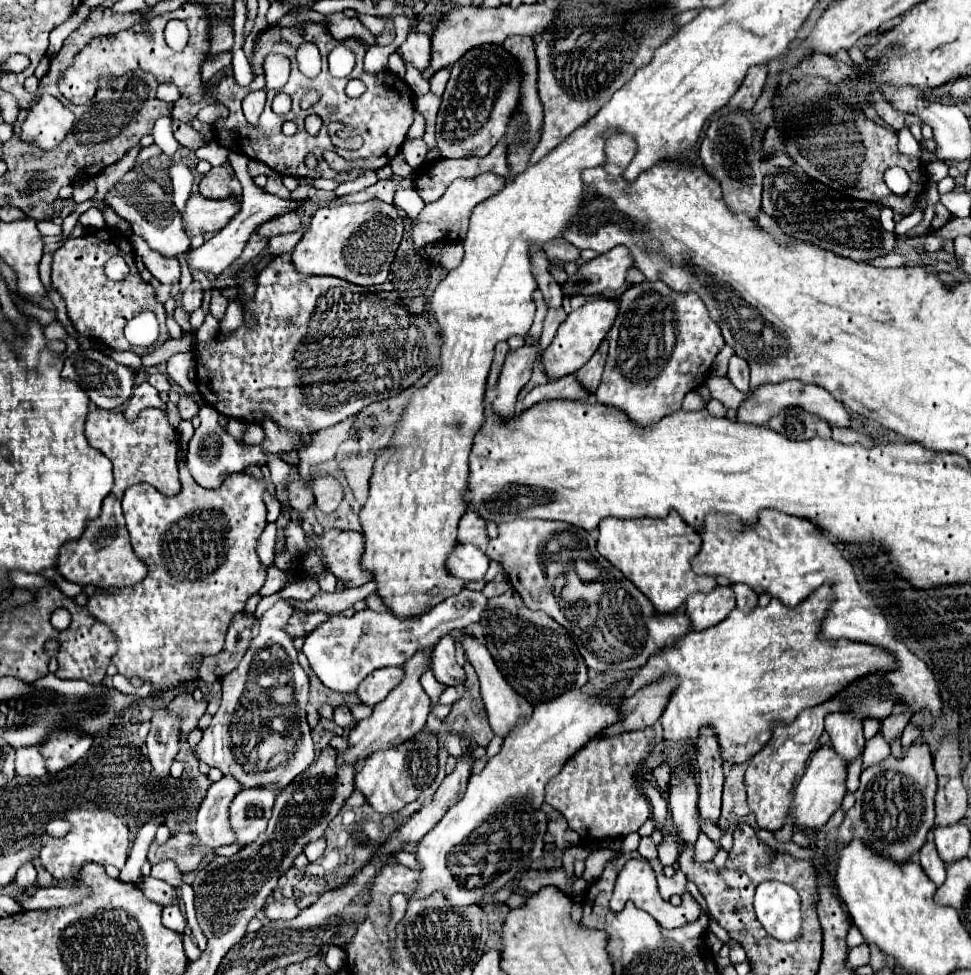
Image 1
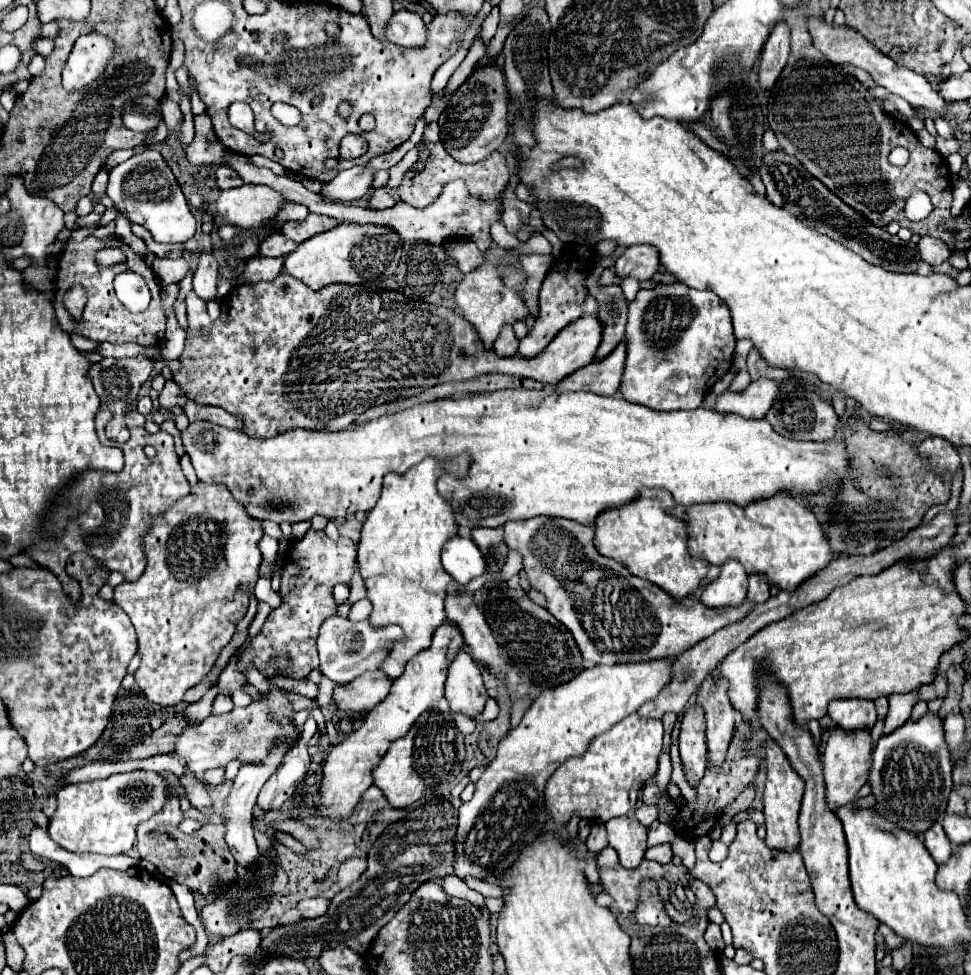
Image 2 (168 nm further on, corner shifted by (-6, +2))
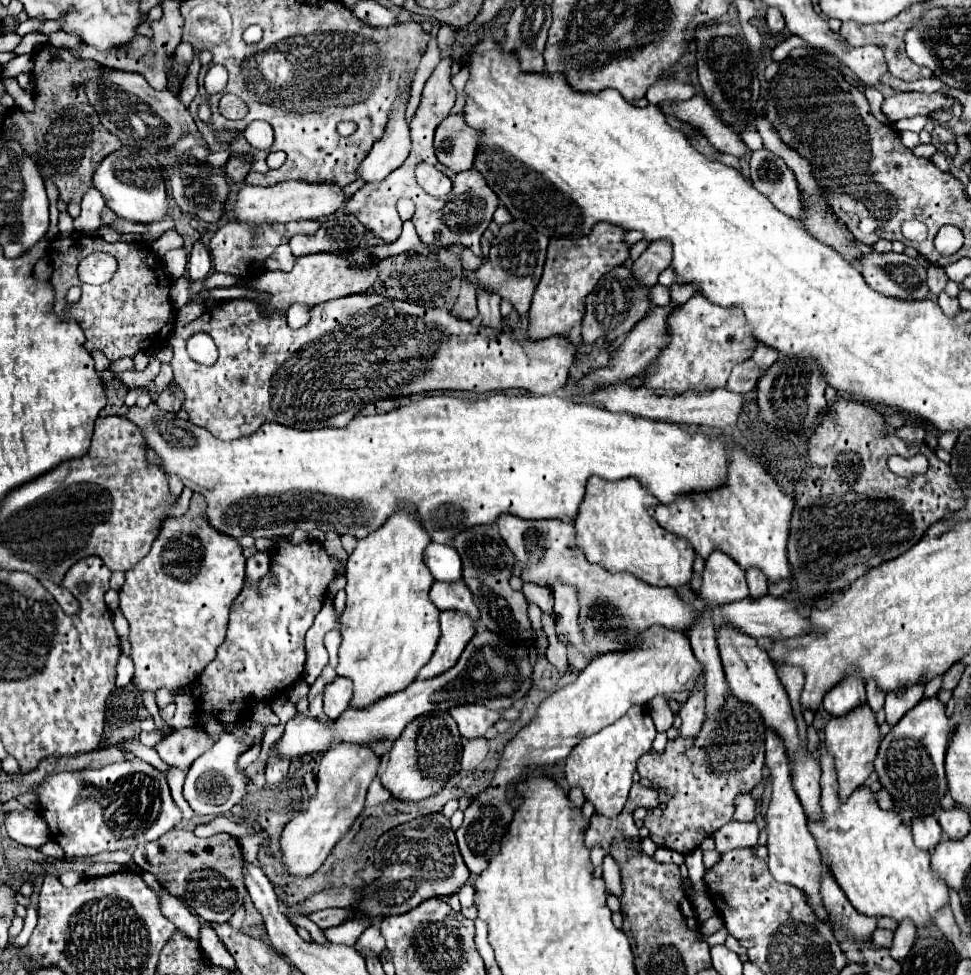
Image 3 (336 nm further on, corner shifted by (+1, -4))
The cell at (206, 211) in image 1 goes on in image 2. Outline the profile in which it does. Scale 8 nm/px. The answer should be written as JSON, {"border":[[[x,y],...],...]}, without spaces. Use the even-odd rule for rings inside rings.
{"border":[[[241,185],[221,191],[215,199],[215,213],[229,225],[239,229],[255,229],[263,221],[271,219],[285,199],[281,193],[265,185]]]}

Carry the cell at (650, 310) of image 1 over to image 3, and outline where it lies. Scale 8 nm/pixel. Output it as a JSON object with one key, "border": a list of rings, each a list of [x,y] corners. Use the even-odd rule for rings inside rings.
{"border":[[[700,293],[688,303],[676,307],[668,323],[672,327],[672,341],[646,369],[648,375],[644,379],[644,387],[648,389],[670,389],[684,393],[688,389],[704,391],[726,387],[732,367],[750,359],[750,353],[758,343],[740,307],[724,309],[710,303]]]}

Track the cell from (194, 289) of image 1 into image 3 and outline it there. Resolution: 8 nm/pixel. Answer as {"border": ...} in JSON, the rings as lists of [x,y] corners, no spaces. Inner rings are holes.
{"border":[[[196,241],[192,247],[192,253],[188,257],[188,277],[192,281],[204,281],[208,277],[212,263],[210,263],[210,253],[202,241]]]}

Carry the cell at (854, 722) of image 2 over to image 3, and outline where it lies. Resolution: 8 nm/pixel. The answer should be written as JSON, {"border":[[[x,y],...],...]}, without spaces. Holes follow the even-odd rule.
{"border":[[[842,679],[842,683],[834,687],[834,691],[828,691],[824,699],[824,709],[834,717],[842,717],[860,703],[862,705],[866,703],[866,691],[862,679]]]}

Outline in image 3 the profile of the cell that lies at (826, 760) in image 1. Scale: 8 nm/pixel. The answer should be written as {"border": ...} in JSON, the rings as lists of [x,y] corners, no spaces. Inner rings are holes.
{"border":[[[868,703],[866,707],[858,707],[854,715],[846,715],[846,719],[830,719],[824,729],[824,739],[828,751],[836,759],[836,773],[838,773],[838,785],[840,785],[840,799],[846,801],[854,789],[864,785],[864,781],[874,771],[874,759],[878,753],[878,743],[882,741],[880,727],[876,723],[876,715],[870,711]]]}

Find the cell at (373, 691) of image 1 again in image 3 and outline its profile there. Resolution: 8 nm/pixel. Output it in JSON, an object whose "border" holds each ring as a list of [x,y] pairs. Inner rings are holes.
{"border":[[[336,677],[334,683],[328,683],[324,689],[324,713],[328,719],[338,719],[342,711],[348,709],[352,699],[352,681]]]}

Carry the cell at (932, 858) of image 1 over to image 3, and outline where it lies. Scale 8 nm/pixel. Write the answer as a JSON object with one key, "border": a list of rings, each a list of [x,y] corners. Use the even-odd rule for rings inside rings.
{"border":[[[922,815],[918,819],[912,819],[912,833],[916,847],[928,853],[932,853],[938,841],[942,839],[942,829],[934,815]]]}

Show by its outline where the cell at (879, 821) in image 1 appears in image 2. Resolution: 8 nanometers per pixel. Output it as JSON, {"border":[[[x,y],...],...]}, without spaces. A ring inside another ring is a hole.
{"border":[[[925,713],[915,723],[907,721],[897,731],[883,735],[873,751],[869,785],[875,805],[871,809],[901,829],[921,837],[935,819],[945,813],[947,797],[953,787],[951,769],[953,761],[945,745],[941,719],[933,713]]]}

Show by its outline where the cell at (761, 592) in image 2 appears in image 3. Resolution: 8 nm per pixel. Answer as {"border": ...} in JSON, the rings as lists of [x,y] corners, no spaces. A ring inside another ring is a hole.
{"border":[[[748,567],[748,569],[746,569],[746,579],[748,579],[750,595],[752,595],[754,599],[766,595],[766,591],[768,591],[768,579],[766,579],[766,575],[764,575],[758,567]]]}

